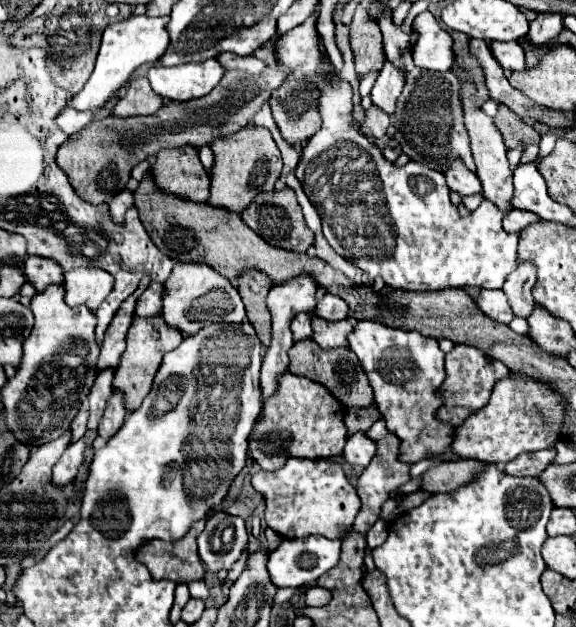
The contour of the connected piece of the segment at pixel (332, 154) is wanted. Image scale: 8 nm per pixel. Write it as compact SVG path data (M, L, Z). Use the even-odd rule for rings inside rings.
M314 18L302 22L294 30L278 38L274 48L276 60L290 68L300 70L306 80L320 88L320 110L322 128L314 134L300 156L296 178L300 180L306 196L318 210L324 226L324 236L328 244L344 258L352 260L358 268L366 270L368 276L382 276L390 288L416 288L416 290L436 290L436 288L462 288L471 286L484 289L502 289L506 276L516 268L516 248L518 234L506 234L502 230L502 210L492 206L490 200L482 204L466 218L458 216L458 208L450 202L450 190L444 176L438 170L430 170L424 164L408 162L396 168L392 162L384 160L382 152L366 138L352 122L352 90L346 82L322 80L316 74L320 64L330 64L322 60L318 50L318 32Z

